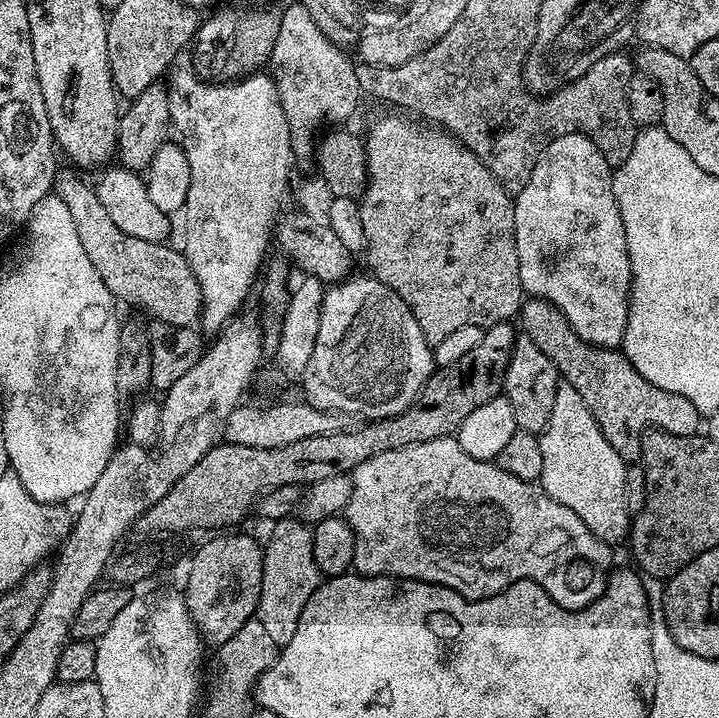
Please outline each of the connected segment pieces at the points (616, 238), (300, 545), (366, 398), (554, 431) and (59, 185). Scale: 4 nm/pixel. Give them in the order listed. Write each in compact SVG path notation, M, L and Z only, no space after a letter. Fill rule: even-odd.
M571 132L565 136L554 138L546 146L546 150L538 158L534 170L530 174L530 182L522 186L522 190L514 196L514 226L516 227L516 245L518 246L518 270L520 271L520 284L529 297L537 300L548 300L564 315L566 322L587 344L599 348L619 349L624 342L626 322L628 321L628 295L632 289L632 271L630 270L630 254L626 246L626 230L622 226L622 214L618 210L618 202L614 198L612 189L613 168L608 165L606 158L594 146L594 142L581 132Z
M280 522L275 525L276 533L263 545L262 582L260 583L260 601L256 607L255 619L266 626L270 638L277 646L283 646L294 638L302 606L310 602L310 594L318 590L322 577L312 557L312 528L295 528L292 522Z
M363 274L364 276L349 275L347 279L340 283L333 283L331 287L324 293L324 301L322 302L322 318L318 322L318 338L314 338L314 354L310 354L310 362L306 362L302 373L302 381L304 380L304 396L303 399L310 406L314 406L323 412L335 412L337 414L347 414L362 417L365 421L390 419L392 416L402 415L416 400L416 395L422 391L424 384L432 376L434 371L434 361L432 359L433 345L424 337L422 330L418 326L418 322L414 318L414 314L410 314L410 310L406 306L406 302L402 302L402 298L398 298L398 294L394 290L390 290L385 284L377 280L371 274Z
M560 383L554 394L550 422L539 433L539 437L542 446L540 487L550 498L574 510L574 514L586 522L586 530L590 530L590 534L607 544L619 545L619 540L623 536L625 539L630 532L630 513L624 484L626 462L618 450L610 446L594 414L590 414L586 402L582 402L582 394L578 394L574 386Z
M61 171L57 175L54 185L54 194L66 202L70 215L74 218L74 227L78 229L78 242L82 242L82 250L86 250L86 258L94 262L94 270L98 270L98 278L106 282L106 290L121 305L133 304L144 312L149 312L156 320L161 320L161 325L170 328L187 328L195 325L200 318L200 287L194 278L194 270L186 262L183 251L179 247L171 248L171 243L158 243L142 241L141 238L131 237L123 233L110 218L102 202L97 200L93 189L88 188L82 181L71 176L70 173Z

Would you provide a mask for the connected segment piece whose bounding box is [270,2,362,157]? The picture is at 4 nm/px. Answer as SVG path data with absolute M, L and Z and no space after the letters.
M302 2L280 12L278 42L274 42L270 75L276 83L280 105L288 119L292 151L297 157L313 155L314 141L323 120L328 126L343 125L340 123L350 119L352 111L362 101L356 64L348 55L345 49L334 46L334 42L318 30L314 18L310 18L310 10L306 10Z

